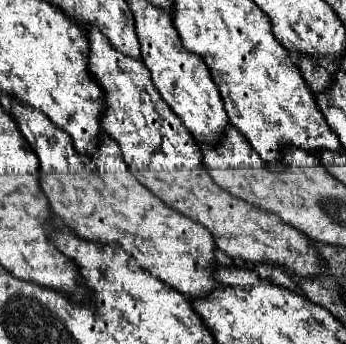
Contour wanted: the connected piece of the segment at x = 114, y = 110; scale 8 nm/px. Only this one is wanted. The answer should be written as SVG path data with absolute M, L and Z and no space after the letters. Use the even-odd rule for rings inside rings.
M88 25L84 31L90 43L88 73L102 87L106 99L100 127L118 141L132 175L166 205L204 225L212 233L218 249L232 259L240 257L250 263L280 263L296 271L300 277L318 275L320 255L312 249L304 233L286 225L278 215L234 197L212 181L202 165L202 153L196 141L184 131L184 123L176 119L176 113L170 111L168 103L164 103L144 63L112 49L110 41L98 31L98 27Z

